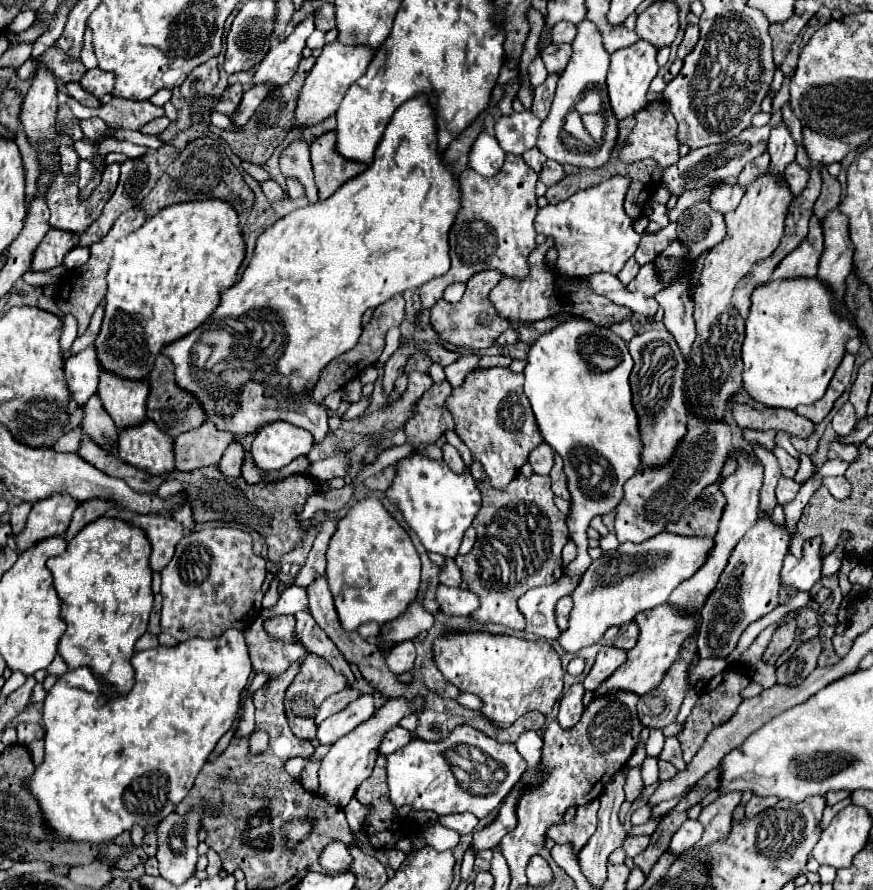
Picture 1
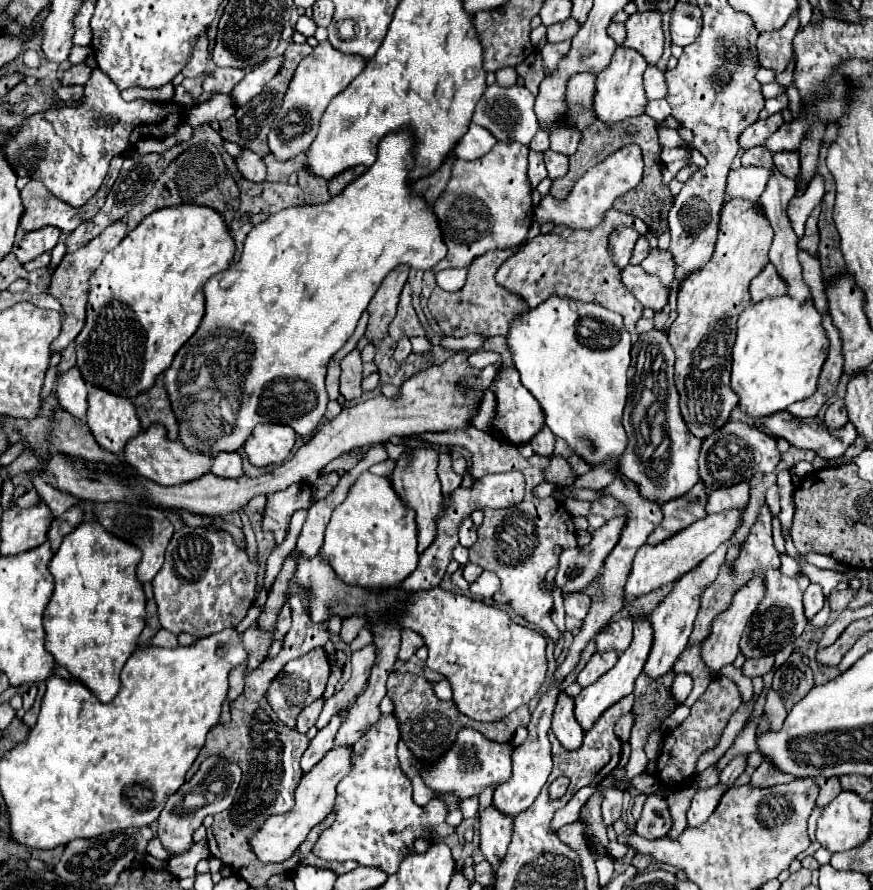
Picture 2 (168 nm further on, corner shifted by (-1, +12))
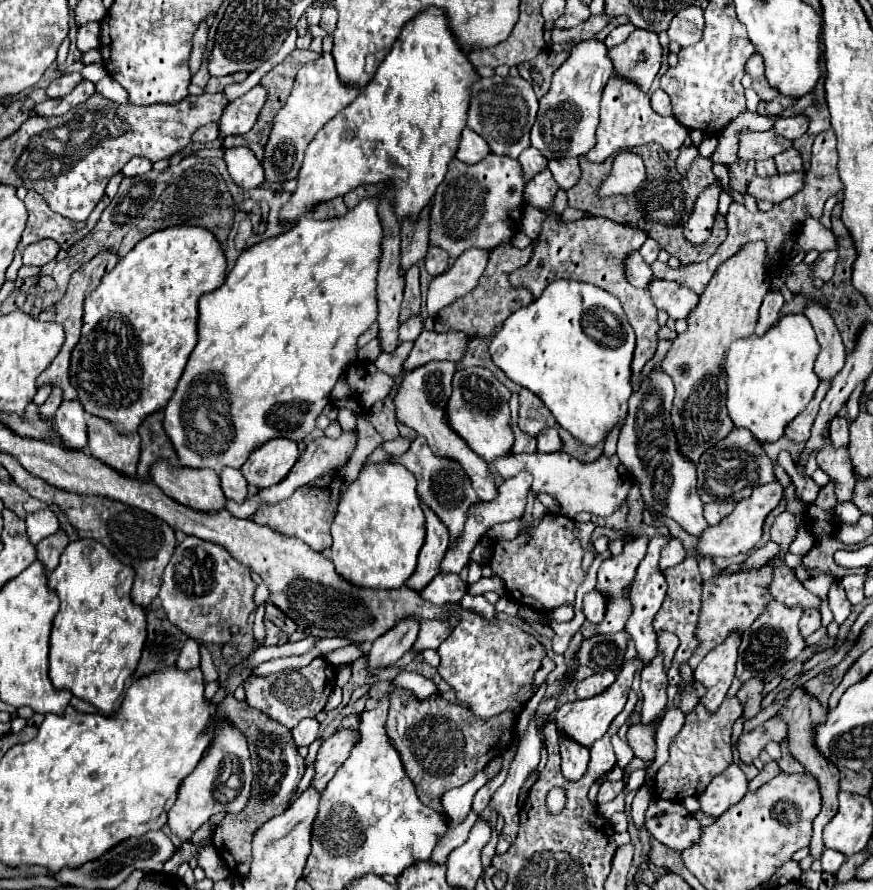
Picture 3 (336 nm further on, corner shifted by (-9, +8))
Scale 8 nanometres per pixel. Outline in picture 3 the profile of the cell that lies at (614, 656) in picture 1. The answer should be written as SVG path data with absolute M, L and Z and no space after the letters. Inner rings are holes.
M598 672L598 674L592 674L590 678L582 680L576 684L576 698L578 700L584 700L584 698L592 698L592 696L598 696L600 692L604 692L612 682L616 680L614 672Z

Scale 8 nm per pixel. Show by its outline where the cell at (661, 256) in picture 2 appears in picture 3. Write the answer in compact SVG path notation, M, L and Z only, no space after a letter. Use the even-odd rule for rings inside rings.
M826 130L826 132L820 132L816 138L814 138L814 146L812 146L812 166L810 170L806 172L806 184L804 184L804 190L798 192L798 196L792 196L790 200L784 200L782 204L774 206L772 210L768 212L748 212L744 208L744 204L740 202L732 202L732 206L728 208L728 214L726 214L726 224L728 224L728 238L722 242L722 246L706 260L706 262L698 262L698 264L688 264L688 266L680 266L678 270L672 270L668 264L664 262L658 262L654 260L650 264L652 272L654 272L654 278L658 280L674 280L690 290L694 290L698 296L704 292L706 284L710 282L710 278L714 276L716 268L728 260L730 256L734 256L736 252L740 252L748 242L756 242L756 240L762 240L766 242L766 260L764 260L764 266L766 270L772 270L774 266L774 256L776 254L782 254L784 252L784 244L798 234L800 226L804 224L806 218L820 218L822 216L822 208L824 208L824 202L838 194L842 190L842 180L838 176L838 154L836 154L836 136L832 130Z

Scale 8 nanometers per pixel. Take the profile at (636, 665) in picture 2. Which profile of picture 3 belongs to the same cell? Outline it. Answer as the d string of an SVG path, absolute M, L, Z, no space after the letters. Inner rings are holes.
M636 658L636 660L630 660L624 664L620 676L616 678L616 682L606 690L602 692L598 698L588 698L588 700L576 700L576 702L570 702L570 704L564 704L556 710L554 714L554 724L558 728L560 734L564 734L566 738L590 748L598 738L602 738L610 726L610 722L622 712L624 704L626 704L626 692L630 690L632 686L632 680L634 680L634 672L640 672L642 670L642 662Z

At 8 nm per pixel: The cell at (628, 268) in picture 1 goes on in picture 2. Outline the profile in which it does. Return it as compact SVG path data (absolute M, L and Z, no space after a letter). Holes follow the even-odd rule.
M640 236L640 238L638 238L638 242L636 242L636 246L634 246L634 250L632 250L630 264L640 264L640 262L648 256L648 252L650 252L650 246L648 246L648 242Z

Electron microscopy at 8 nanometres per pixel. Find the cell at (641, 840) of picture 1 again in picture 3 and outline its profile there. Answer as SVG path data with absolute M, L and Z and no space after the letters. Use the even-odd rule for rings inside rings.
M658 798L650 800L650 806L646 810L646 830L658 842L662 842L664 846L668 846L672 850L678 850L678 852L694 846L696 842L700 842L700 836L702 836L702 826L694 818L694 814L690 814L680 802L674 804L674 802L668 802L668 800L658 800Z

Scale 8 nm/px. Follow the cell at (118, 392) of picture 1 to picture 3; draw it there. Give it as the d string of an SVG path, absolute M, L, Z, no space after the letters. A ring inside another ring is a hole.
M96 416L88 418L88 452L90 456L98 458L106 466L114 468L116 472L124 476L136 476L136 464L140 458L140 436L134 432L130 436L116 432L112 424L106 424L106 420L98 420Z

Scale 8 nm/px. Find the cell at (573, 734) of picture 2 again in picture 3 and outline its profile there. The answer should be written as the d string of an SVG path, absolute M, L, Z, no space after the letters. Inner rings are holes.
M560 736L560 754L562 754L562 776L568 782L580 780L588 770L588 760L590 760L588 748L582 748L572 740L562 740Z

